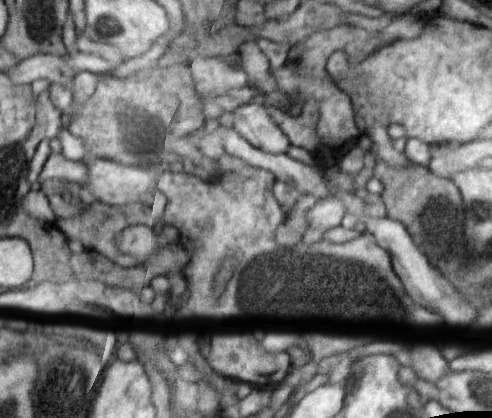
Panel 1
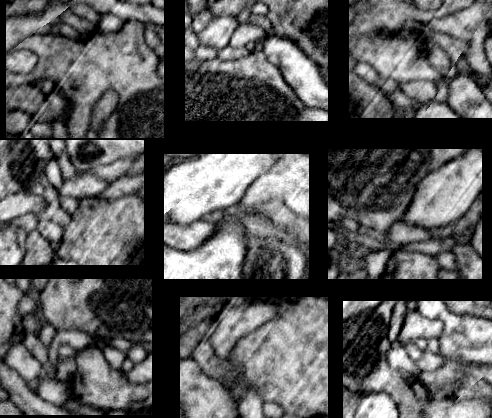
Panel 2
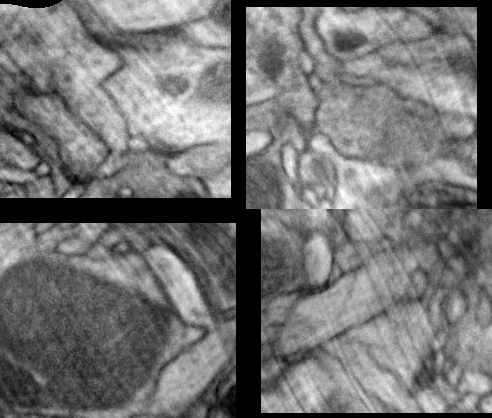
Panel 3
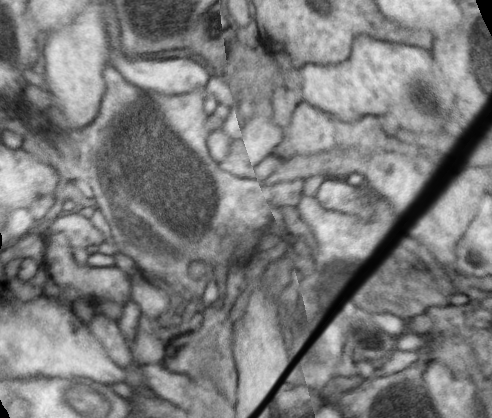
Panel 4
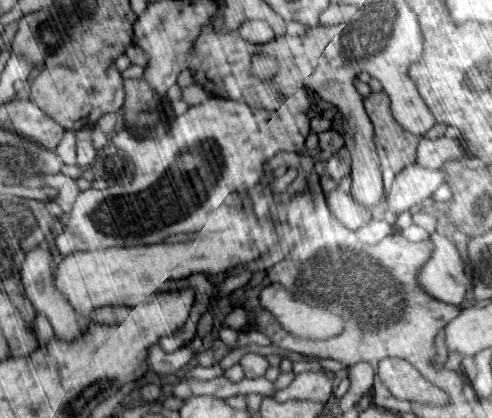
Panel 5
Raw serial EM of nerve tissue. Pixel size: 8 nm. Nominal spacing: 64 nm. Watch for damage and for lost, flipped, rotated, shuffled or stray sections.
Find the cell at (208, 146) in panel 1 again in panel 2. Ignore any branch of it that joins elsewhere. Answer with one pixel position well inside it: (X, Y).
(83, 11)

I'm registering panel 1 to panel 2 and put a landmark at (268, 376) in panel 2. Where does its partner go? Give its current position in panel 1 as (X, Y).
(398, 95)

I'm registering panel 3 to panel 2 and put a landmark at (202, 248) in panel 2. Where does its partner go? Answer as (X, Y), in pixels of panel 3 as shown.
(280, 388)

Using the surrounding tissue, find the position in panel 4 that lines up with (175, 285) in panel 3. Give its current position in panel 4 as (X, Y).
(169, 78)

